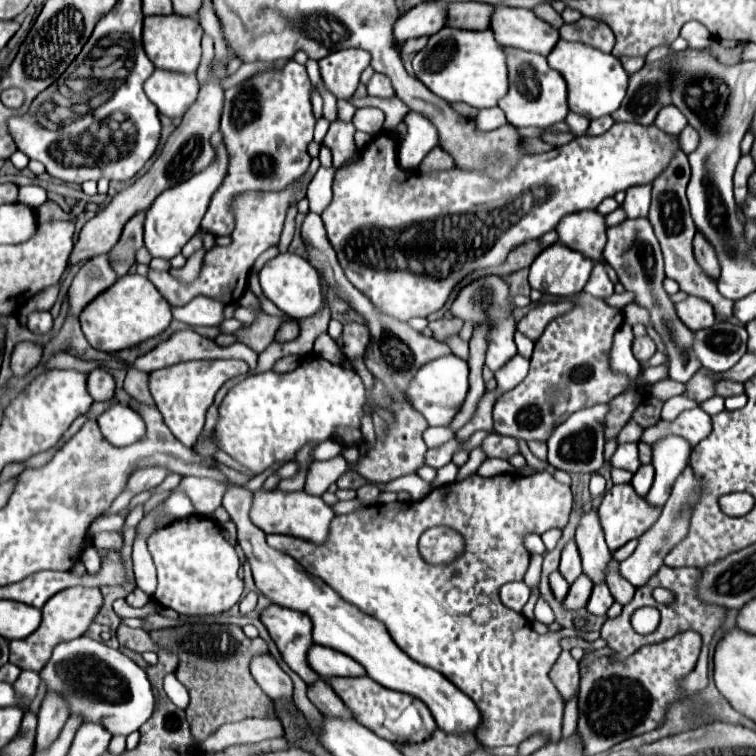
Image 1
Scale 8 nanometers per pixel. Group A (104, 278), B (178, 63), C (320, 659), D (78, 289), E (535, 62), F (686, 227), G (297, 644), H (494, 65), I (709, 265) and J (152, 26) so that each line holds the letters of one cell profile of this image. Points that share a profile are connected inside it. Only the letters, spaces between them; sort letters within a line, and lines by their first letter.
A D
B J
C
E
F
G
H
I

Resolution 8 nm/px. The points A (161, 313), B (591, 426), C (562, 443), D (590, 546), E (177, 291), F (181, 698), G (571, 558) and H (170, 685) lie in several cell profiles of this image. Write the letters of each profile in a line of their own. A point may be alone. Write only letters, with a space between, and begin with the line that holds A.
A
B C
D
E
F H
G

